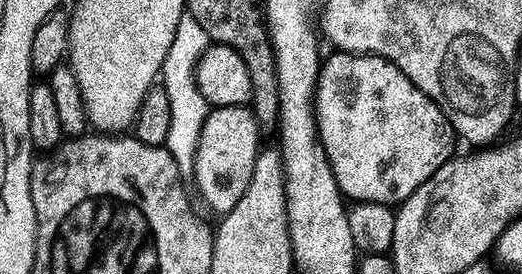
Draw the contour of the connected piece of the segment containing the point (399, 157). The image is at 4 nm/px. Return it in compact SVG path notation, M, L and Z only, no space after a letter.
M340 50L334 51L332 54L334 56L326 55L324 57L321 72L317 75L317 93L313 99L313 108L317 111L319 138L323 142L323 150L327 154L329 165L335 174L335 182L340 186L342 196L350 201L366 204L388 204L390 206L400 205L402 200L408 198L409 193L419 186L423 186L423 182L427 182L427 178L431 178L431 174L439 171L454 155L453 140L455 141L455 133L453 126L445 116L443 109L427 94L423 94L423 90L419 90L415 86L415 82L411 82L411 78L407 78L407 74L403 74L403 70L399 70L389 60L372 54L358 54Z

